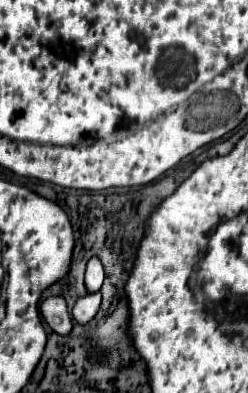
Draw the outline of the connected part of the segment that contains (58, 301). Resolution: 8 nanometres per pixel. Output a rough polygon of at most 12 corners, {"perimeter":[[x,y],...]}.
{"perimeter":[[63,296],[41,302],[45,322],[57,334],[71,332],[71,318]]}

